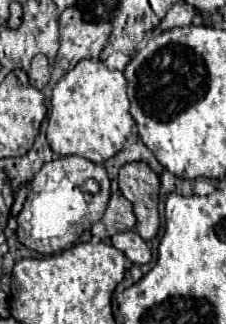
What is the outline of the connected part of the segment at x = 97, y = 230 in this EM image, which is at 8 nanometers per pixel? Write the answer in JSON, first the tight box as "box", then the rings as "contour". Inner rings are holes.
{"box":[92,194,136,240],"contour":[[[112,194],[102,220],[92,224],[92,236],[106,240],[112,238],[116,232],[132,230],[134,224],[136,224],[136,216],[132,212],[132,202],[128,202],[122,194]]]}

